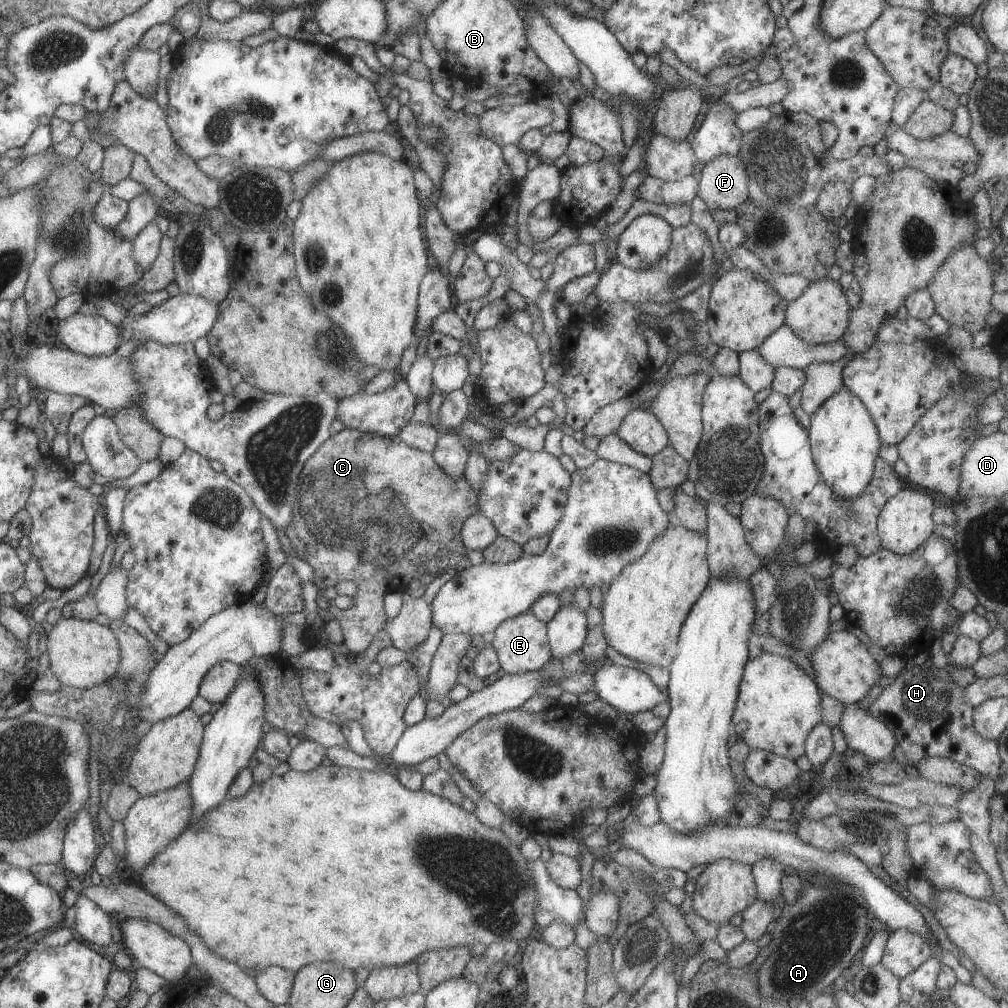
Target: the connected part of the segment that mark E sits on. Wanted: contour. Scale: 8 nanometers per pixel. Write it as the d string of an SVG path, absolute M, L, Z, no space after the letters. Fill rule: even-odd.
M531 612L508 618L493 631L492 647L495 649L500 667L510 675L539 670L552 654L546 637L546 623L537 620Z

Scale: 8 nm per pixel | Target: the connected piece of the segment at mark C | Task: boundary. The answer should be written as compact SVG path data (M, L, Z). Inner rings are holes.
M342 429L334 436L327 437L319 448L305 461L301 472L299 472L299 478L297 483L297 492L295 495L295 503L292 508L293 518L292 522L284 528L284 534L290 540L291 547L296 552L296 556L307 562L313 569L314 579L313 583L318 589L326 589L333 587L336 583L342 580L351 580L357 586L357 591L353 596L354 603L351 608L343 610L341 618L334 618L340 626L344 644L349 650L349 653L357 655L363 650L367 650L367 646L371 644L373 636L383 630L385 621L388 619L385 617L383 611L382 598L388 592L405 590L407 583L413 579L430 579L435 578L439 574L453 574L470 564L464 555L464 546L460 537L460 530L462 522L473 513L479 512L476 492L469 486L469 483L461 477L459 480L453 480L448 477L441 468L435 464L431 453L413 448L403 441L399 440L398 436L392 437L380 437L377 435L370 435L367 433L359 432L353 429Z

